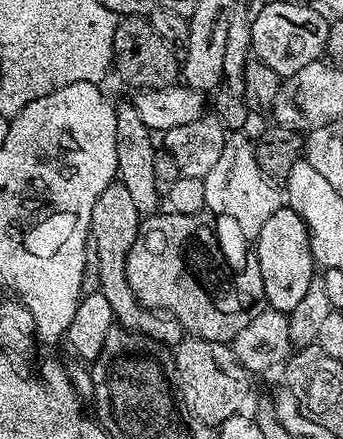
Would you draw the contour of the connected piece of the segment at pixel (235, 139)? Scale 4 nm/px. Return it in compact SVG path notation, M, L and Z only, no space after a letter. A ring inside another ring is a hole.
M240 132L233 133L230 140L225 141L222 156L218 156L218 164L210 168L204 177L206 188L205 207L224 218L229 218L240 229L240 234L248 240L255 240L258 232L266 225L266 220L274 216L274 212L282 205L282 194L267 176L258 168L256 152L251 141L244 139Z

